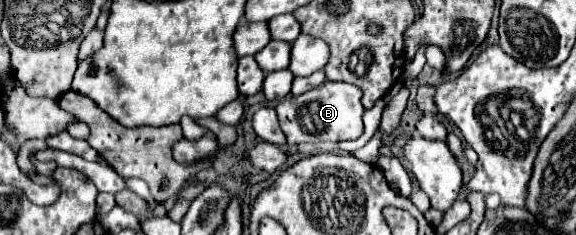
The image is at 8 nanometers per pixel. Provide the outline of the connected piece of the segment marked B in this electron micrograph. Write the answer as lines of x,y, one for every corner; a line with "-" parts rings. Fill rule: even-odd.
324,81
320,87
302,93
300,97
284,97
276,105
280,129
286,135
288,145
298,143
324,143
324,141
354,141
364,133
362,115
364,107
360,103
362,91
350,83

